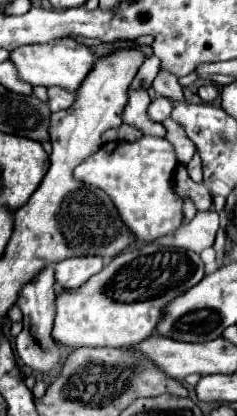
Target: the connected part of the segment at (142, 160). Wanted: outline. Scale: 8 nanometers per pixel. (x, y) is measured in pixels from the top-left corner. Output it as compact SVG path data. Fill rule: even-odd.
M141 136L135 142L115 140L103 144L73 170L73 176L111 196L121 220L133 236L133 244L139 244L175 234L183 224L183 200L171 184L175 166L175 150L165 138Z

